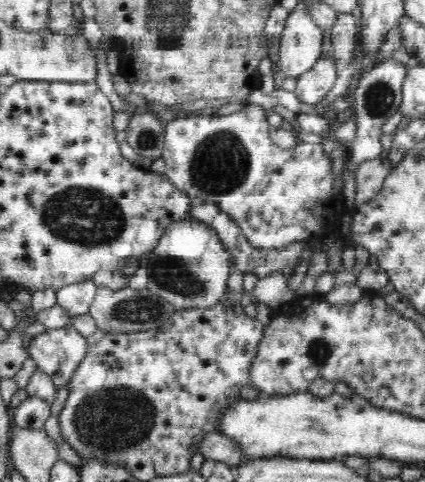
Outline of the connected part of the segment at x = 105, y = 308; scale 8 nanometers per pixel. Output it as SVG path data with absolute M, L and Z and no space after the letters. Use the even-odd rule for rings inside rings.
M99 287L88 313L95 319L100 331L118 333L158 329L170 318L173 311L173 306L150 287L145 290L134 290L129 287L123 290L110 290Z

